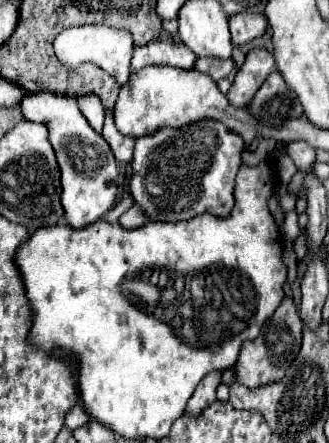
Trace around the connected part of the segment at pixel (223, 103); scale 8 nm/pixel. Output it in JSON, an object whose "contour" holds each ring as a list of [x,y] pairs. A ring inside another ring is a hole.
{"contour":[[[149,66],[131,74],[129,82],[122,86],[113,110],[115,126],[127,136],[151,136],[161,128],[181,128],[183,124],[193,124],[197,120],[219,120],[229,130],[237,132],[245,144],[249,144],[257,134],[257,124],[245,108],[235,108],[229,104],[227,96],[219,92],[217,84],[195,70],[181,70],[173,66]]]}

